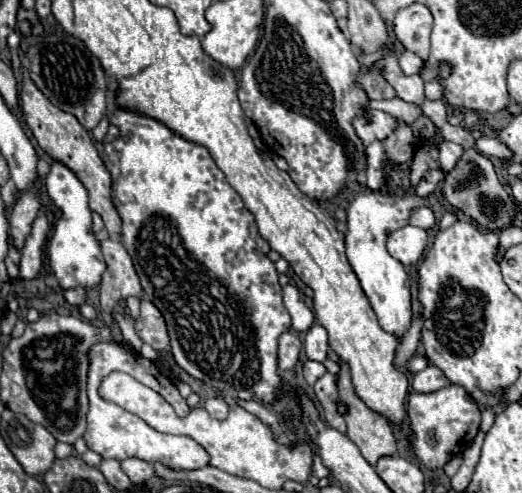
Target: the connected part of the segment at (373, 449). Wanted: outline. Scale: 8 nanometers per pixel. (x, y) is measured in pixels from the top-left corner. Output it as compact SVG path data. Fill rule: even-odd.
M329 351L329 359L333 359L335 363L339 363L339 373L337 373L337 391L339 391L339 397L337 397L337 403L339 405L345 405L345 423L347 423L347 437L361 449L361 455L371 463L375 465L379 457L383 455L393 455L395 449L397 449L397 443L395 443L395 435L393 435L393 429L391 429L391 423L371 411L357 395L355 395L355 389L353 389L353 383L351 383L351 373L349 373L349 367L347 363L343 363L335 351Z

